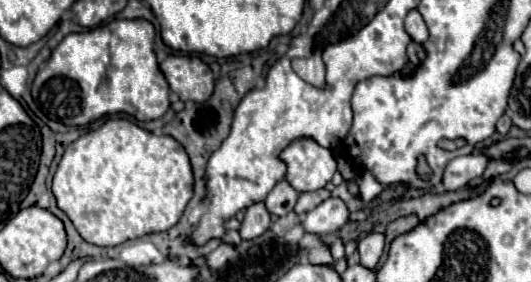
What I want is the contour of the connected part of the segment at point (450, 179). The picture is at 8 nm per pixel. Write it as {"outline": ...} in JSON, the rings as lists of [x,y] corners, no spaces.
{"outline":[[[479,153],[479,155],[463,155],[463,157],[455,157],[443,175],[443,185],[447,191],[455,191],[465,187],[467,183],[471,183],[473,179],[479,179],[483,169],[487,167],[487,163],[491,161],[489,155]]]}

